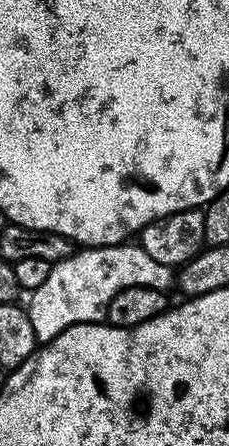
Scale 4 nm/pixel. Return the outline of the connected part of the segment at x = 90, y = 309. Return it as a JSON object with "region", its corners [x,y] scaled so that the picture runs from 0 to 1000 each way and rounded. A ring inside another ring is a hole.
{"region":[[[546,543],[511,552],[450,552],[358,556],[332,561],[301,578],[271,581],[266,587],[227,592],[218,612],[192,637],[170,639],[153,652],[122,664],[127,684],[114,686],[114,702],[144,726],[144,742],[157,762],[192,769],[240,760],[284,738],[328,726],[445,722],[463,709],[467,682],[528,655],[533,648],[581,643],[651,643],[716,655],[734,641],[760,632],[760,605],[694,585],[672,585],[668,576],[629,563],[603,545]]]}

